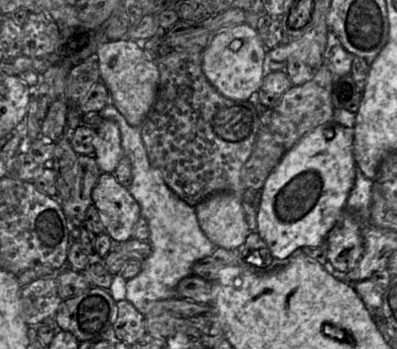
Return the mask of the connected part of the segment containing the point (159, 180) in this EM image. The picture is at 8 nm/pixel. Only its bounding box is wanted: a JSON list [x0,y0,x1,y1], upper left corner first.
[98,102,216,316]

